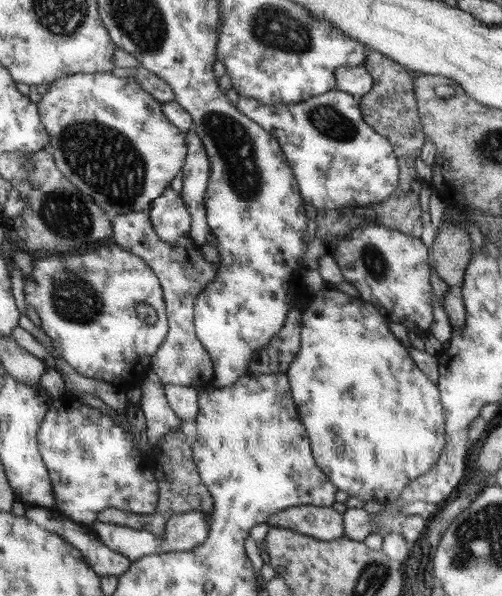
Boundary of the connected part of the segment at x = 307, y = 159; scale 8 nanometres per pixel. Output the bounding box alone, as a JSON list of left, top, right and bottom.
[237,88,401,209]

